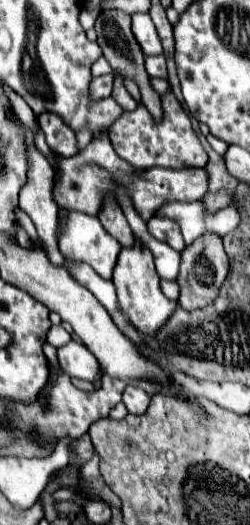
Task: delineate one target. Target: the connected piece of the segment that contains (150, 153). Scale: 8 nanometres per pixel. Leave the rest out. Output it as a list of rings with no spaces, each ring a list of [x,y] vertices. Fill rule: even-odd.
[[[172,90],[160,98],[162,98],[162,110],[164,110],[164,118],[160,122],[152,118],[146,106],[138,104],[136,110],[124,112],[124,116],[120,116],[120,120],[116,120],[110,126],[110,140],[112,140],[116,154],[122,160],[126,160],[134,170],[144,170],[144,168],[154,168],[154,166],[162,166],[162,168],[192,168],[192,166],[202,168],[206,166],[208,154],[204,152],[188,114],[180,106]]]

